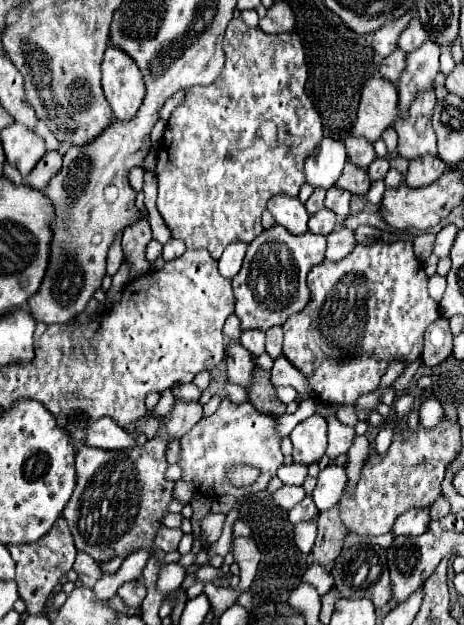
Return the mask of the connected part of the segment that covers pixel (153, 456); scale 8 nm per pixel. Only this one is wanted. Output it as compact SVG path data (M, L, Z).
M147 440L143 446L131 446L125 450L99 450L81 446L75 458L77 488L63 512L75 546L79 552L89 554L95 562L109 562L121 556L127 548L147 548L155 558L163 558L163 552L155 552L151 542L157 530L163 526L163 514L173 500L173 482L165 480L167 460L165 440Z

